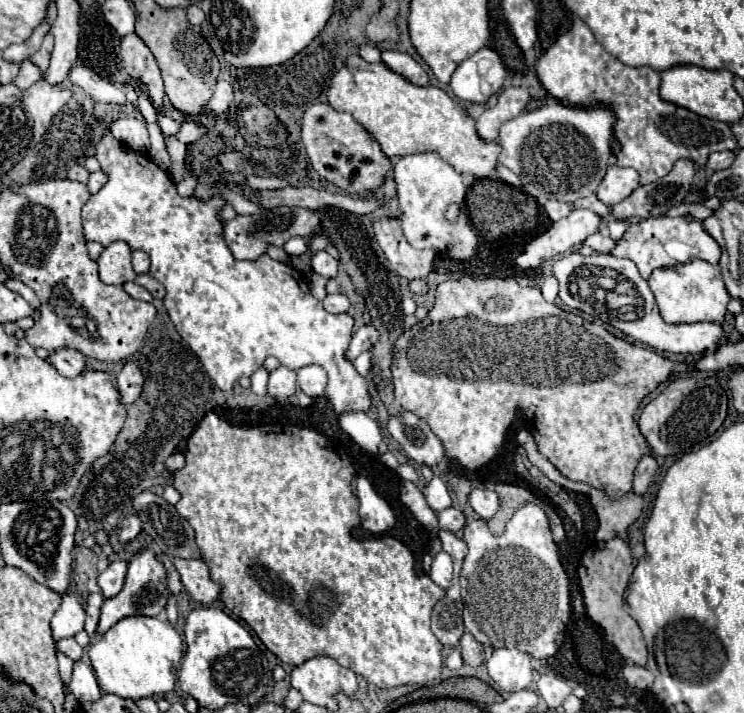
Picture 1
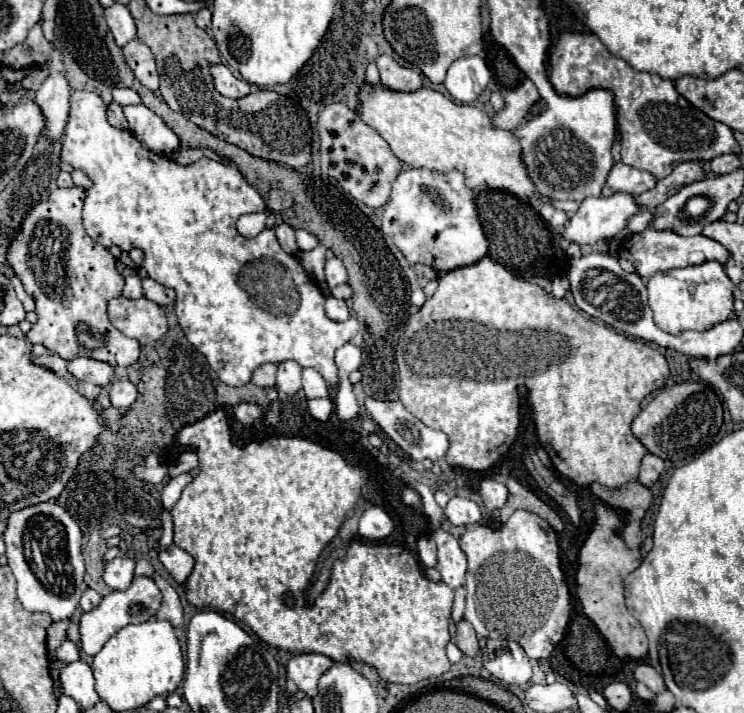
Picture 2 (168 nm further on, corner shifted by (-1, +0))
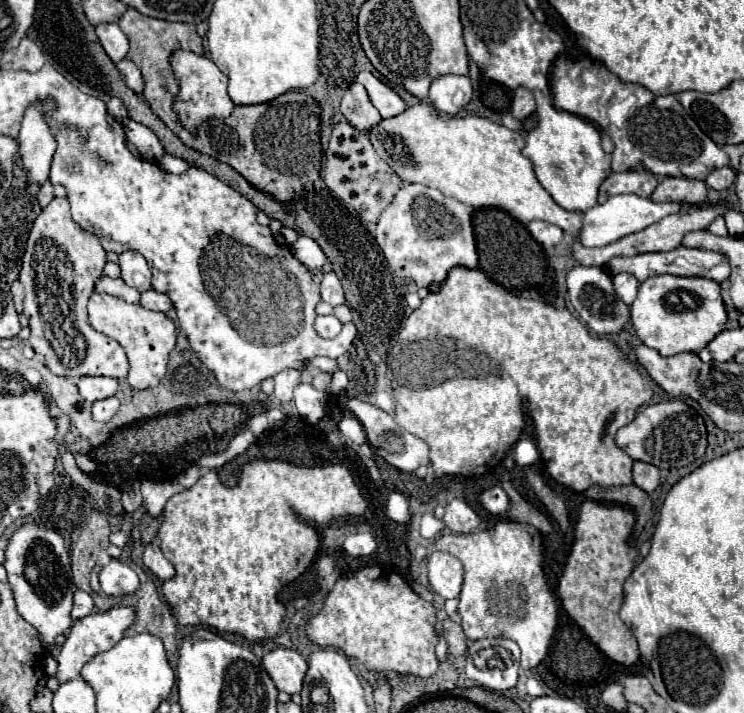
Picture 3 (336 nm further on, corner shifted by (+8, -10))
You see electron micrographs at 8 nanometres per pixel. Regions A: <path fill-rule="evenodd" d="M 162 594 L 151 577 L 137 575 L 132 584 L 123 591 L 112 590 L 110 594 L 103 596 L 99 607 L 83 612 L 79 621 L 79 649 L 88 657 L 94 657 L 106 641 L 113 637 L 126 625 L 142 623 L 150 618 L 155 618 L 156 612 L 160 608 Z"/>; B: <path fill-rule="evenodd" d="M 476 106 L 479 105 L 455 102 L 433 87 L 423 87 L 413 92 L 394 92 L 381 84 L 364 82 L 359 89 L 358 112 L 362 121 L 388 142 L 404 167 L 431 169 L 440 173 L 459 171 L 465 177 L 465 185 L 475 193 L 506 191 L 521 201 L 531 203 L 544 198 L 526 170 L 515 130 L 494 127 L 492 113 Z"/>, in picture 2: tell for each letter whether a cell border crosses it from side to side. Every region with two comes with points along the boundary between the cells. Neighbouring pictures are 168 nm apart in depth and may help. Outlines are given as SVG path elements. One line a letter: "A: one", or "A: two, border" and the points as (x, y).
A: one
B: one

